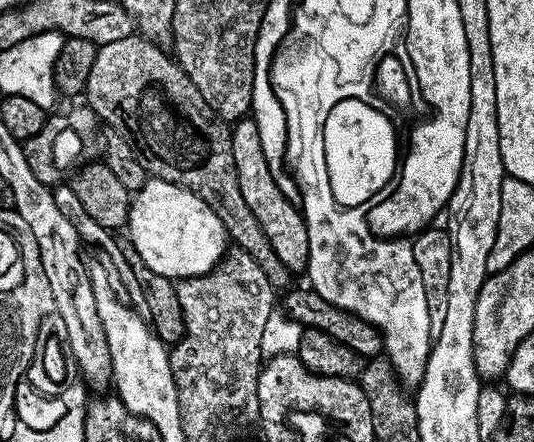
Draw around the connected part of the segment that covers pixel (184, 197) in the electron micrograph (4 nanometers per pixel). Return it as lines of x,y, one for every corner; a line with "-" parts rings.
148,179
144,187
133,194
130,202
128,236
142,262
152,267
156,275
164,275
171,279
204,275
215,269
228,252
226,228
224,223
220,223
216,211
212,211
212,207
208,207
208,203
204,203
204,199
196,196
192,190
157,179

